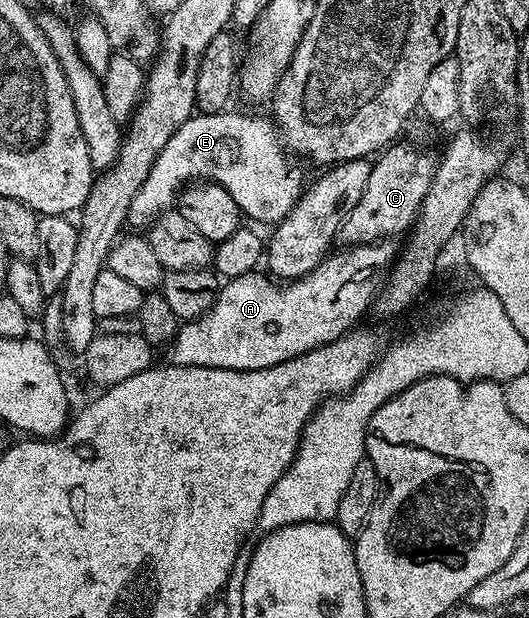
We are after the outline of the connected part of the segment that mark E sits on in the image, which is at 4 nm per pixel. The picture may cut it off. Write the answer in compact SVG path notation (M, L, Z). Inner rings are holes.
M225 110L223 112L206 112L194 114L178 130L174 130L174 138L162 146L154 166L150 166L150 174L146 174L146 182L134 194L134 202L130 202L127 223L133 229L147 230L157 220L162 212L167 212L177 203L178 193L189 181L215 182L221 184L232 195L234 202L245 217L248 216L257 225L275 226L296 205L301 193L306 187L306 180L300 177L300 172L292 168L288 172L288 156L282 137L273 121L267 115L243 116L240 112Z

